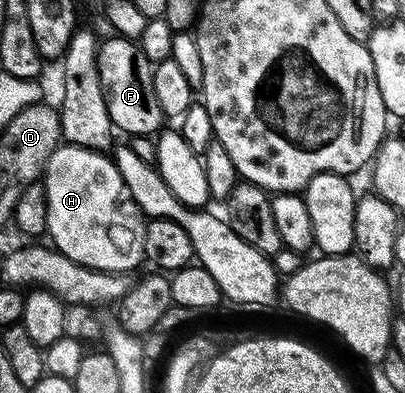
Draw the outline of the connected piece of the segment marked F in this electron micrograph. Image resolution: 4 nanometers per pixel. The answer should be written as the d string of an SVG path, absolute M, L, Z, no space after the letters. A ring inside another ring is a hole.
M107 35L98 46L98 69L100 86L104 90L108 114L115 129L119 133L126 132L127 137L153 137L163 127L161 124L164 123L164 117L160 102L156 99L156 86L152 82L154 65L142 53L137 43L121 35Z

